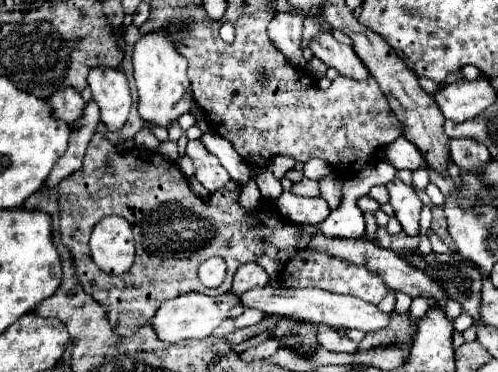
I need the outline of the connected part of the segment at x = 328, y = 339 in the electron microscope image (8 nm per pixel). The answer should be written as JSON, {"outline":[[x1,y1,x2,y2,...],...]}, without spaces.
{"outline":[[315,325,317,329,317,339,319,345,323,345,327,351,345,351,345,353,355,353,357,351,357,343,353,343,349,337,339,335,337,331,333,331,331,327,323,327,323,325]]}

